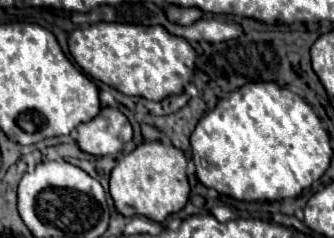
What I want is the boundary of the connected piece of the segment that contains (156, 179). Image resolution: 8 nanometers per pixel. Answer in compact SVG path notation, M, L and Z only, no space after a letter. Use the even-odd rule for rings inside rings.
M143 142L115 164L109 178L109 192L123 216L147 216L153 222L163 222L169 214L179 212L187 204L187 158L175 146Z

